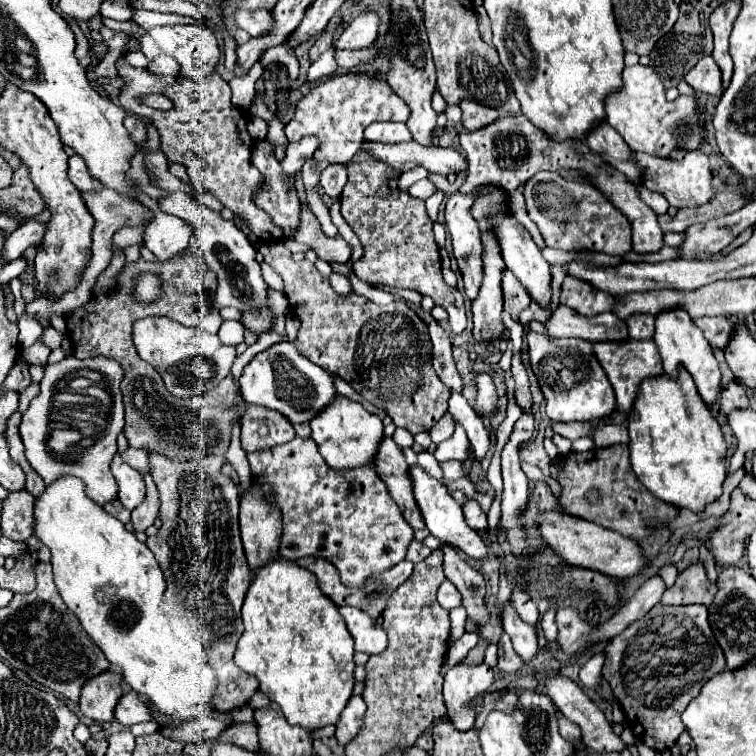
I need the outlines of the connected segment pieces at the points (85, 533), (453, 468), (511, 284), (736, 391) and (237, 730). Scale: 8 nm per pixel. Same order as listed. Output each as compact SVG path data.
M62 476L34 502L34 532L52 552L54 584L64 604L76 614L86 634L100 646L110 666L124 674L124 682L148 698L162 716L190 722L198 716L216 718L212 696L216 674L208 664L200 638L186 638L180 626L168 622L162 608L166 580L150 552L120 520L108 516L84 492L84 482Z
M457 460L447 461L440 464L444 480L457 480L463 477L462 464Z
M504 270L502 278L502 290L504 290L504 310L516 318L522 310L526 310L532 302L526 288L516 280L516 276L510 270Z
M732 382L732 384L728 384L728 388L722 390L722 394L720 394L722 412L728 414L728 412L732 412L736 408L746 408L746 406L748 406L748 396L746 396L744 386Z
M254 722L232 726L218 740L232 742L232 744L238 744L238 746L240 746L240 740L242 740L242 748L244 750L250 750L250 752L258 752L260 750L260 746L258 746L258 732L256 732L256 724Z

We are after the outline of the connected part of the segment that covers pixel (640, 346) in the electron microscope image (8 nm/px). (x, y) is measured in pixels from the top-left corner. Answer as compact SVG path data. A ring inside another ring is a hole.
M628 340L628 342L614 342L614 344L612 342L598 342L592 346L592 352L598 358L600 366L604 368L604 372L614 388L618 410L622 410L622 412L632 410L632 404L638 396L642 380L664 374L662 364L660 364L660 354L656 352L654 340Z

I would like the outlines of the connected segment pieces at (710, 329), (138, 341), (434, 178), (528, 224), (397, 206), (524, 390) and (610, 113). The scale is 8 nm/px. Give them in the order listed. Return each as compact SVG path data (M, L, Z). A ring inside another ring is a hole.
M702 316L702 318L696 318L694 324L704 332L706 340L714 348L724 350L728 346L730 336L742 324L742 320L738 316Z
M156 316L136 322L134 344L138 348L140 358L156 368L156 372L162 376L166 388L174 396L194 396L194 394L200 394L200 392L206 392L206 390L214 388L220 380L224 380L228 376L228 372L232 368L232 362L236 358L236 348L222 344L216 334L208 334L200 326L198 328L186 328L186 326L182 326L182 324L178 324L170 318L156 318ZM196 356L202 356L202 358L208 360L210 370L214 374L210 380L200 380L192 372L190 364Z
M462 171L458 173L457 179L453 184L447 181L446 176L440 174L429 173L428 179L441 191L446 194L451 194L459 190L466 180L467 171Z
M518 190L508 192L508 206L518 222L520 222L531 234L534 242L538 244L540 248L544 248L546 242L544 242L544 238L540 236L540 232L535 223L528 217L525 199L522 192Z
M358 152L346 164L346 170L348 182L342 192L342 216L364 246L364 258L352 266L354 274L370 284L410 288L430 296L450 314L452 330L456 334L462 332L466 328L464 296L458 292L458 288L450 288L442 280L440 254L434 242L432 220L426 214L424 202L412 198L408 192L392 190L388 182L394 178L394 170L368 152Z
M516 354L512 358L512 372L514 372L514 378L516 378L516 402L518 406L524 410L524 412L530 412L532 408L532 394L530 394L530 380L528 380L528 374L526 374L526 368L522 364L522 358L520 354Z
M626 66L622 78L624 86L606 100L606 122L634 152L668 158L676 148L698 150L706 142L706 128L698 120L698 104L694 96L678 96L674 102L668 102L664 96L664 84L650 66Z

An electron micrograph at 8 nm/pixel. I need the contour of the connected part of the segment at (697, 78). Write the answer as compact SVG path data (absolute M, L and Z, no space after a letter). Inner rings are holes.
M702 58L688 74L686 82L704 94L718 94L722 90L722 80L720 80L720 68L714 64L714 58Z

